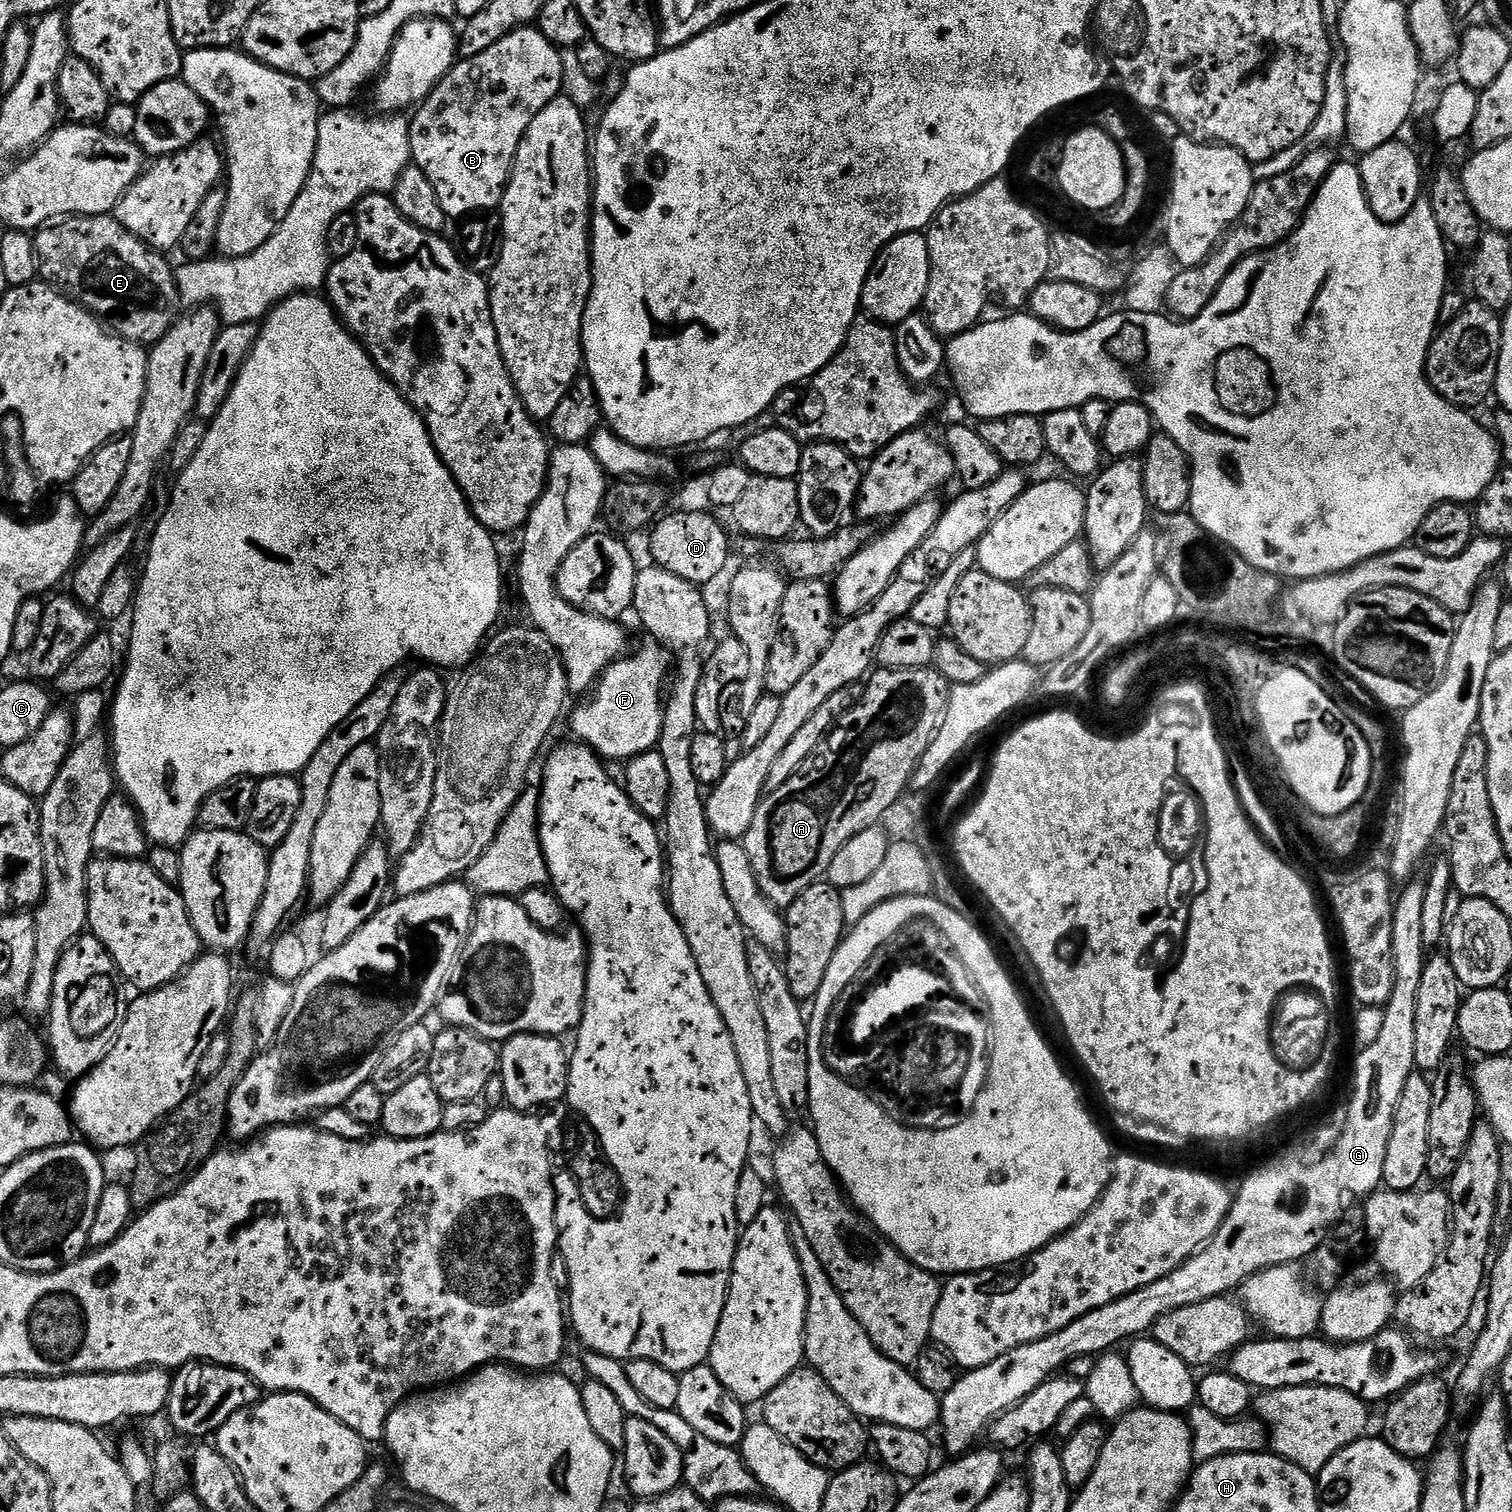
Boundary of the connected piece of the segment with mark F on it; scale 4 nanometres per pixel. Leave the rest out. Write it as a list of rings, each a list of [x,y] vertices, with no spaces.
[[[655,647],[652,648],[644,648],[641,652],[634,653],[633,656],[625,654],[610,664],[605,672],[601,672],[600,678],[591,689],[590,695],[584,698],[589,698],[589,700],[582,701],[572,712],[572,732],[576,735],[573,737],[579,743],[587,744],[597,756],[605,761],[627,762],[634,759],[638,754],[653,751],[659,745],[666,692],[665,653]]]

